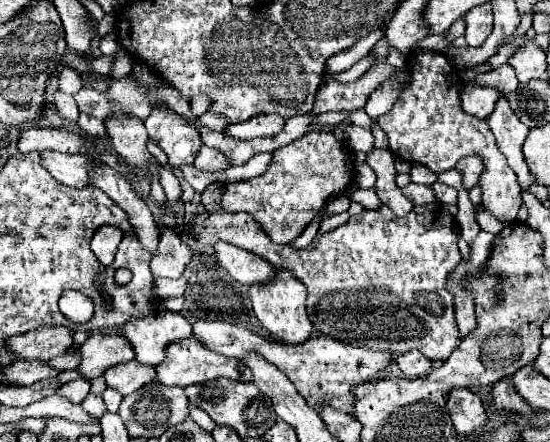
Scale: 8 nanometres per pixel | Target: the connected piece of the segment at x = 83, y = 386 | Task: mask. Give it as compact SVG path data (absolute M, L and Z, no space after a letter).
M83 378L79 380L73 380L73 382L67 382L63 386L59 386L55 390L57 396L63 396L63 398L69 398L73 404L81 404L85 400L85 396L89 394L89 382L85 382Z

